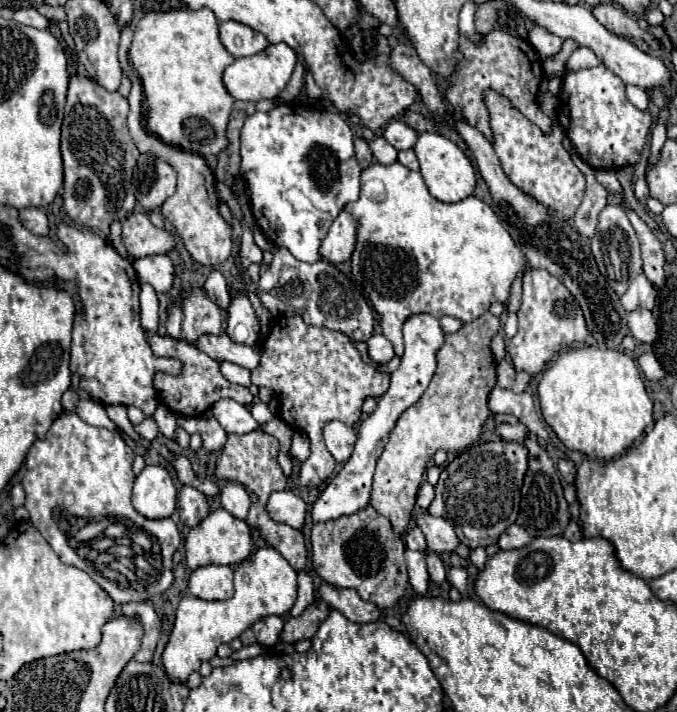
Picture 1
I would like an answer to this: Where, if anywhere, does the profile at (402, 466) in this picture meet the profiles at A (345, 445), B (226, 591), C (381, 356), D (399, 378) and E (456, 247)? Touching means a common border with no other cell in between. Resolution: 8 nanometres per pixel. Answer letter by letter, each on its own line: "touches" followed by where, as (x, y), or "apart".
A: apart
B: apart
C: apart
D: touches (402, 413)
E: touches (476, 318)

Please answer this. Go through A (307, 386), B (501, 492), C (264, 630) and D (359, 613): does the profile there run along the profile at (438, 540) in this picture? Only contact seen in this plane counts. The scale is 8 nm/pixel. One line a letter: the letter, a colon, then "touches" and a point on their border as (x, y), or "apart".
A: apart
B: touches (446, 521)
C: apart
D: apart

